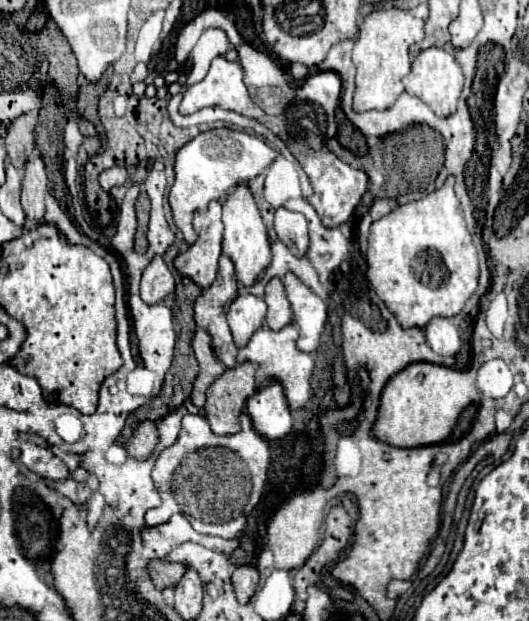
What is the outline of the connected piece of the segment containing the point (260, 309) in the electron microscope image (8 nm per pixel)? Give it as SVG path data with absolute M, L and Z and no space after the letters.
M246 294L246 296L238 296L232 302L226 318L230 332L234 336L234 344L238 348L244 348L248 344L250 336L262 326L264 316L266 316L266 302L258 296Z

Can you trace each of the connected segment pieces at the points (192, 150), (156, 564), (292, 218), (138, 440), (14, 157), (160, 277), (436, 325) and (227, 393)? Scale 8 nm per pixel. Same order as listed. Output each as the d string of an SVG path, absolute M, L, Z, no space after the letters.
M228 128L202 132L192 142L182 146L174 162L176 182L170 188L170 206L174 222L182 230L184 240L188 244L194 244L198 238L192 228L192 216L196 210L206 208L210 200L222 200L230 188L236 188L240 184L240 180L262 174L274 162L274 156L276 152L260 138Z
M150 560L148 562L148 574L158 590L178 584L178 580L184 576L184 572L186 572L184 564L166 562L166 560Z
M284 206L276 208L274 214L274 230L282 240L290 240L294 236L294 244L288 244L296 256L304 256L308 250L308 230L306 230L306 218L300 212L286 210Z
M144 420L136 426L136 430L132 432L132 438L128 440L128 452L132 458L136 460L146 460L152 450L158 444L158 430L156 424L152 420Z
M36 112L22 114L12 122L6 136L6 150L8 158L16 168L24 168L26 160L30 158L30 152L34 150L34 126L36 126Z
M154 256L150 264L142 272L142 284L140 284L140 296L148 304L156 304L158 300L164 300L164 296L174 292L174 276L162 256Z
M434 316L426 324L426 340L430 348L440 356L454 356L460 350L460 332L458 328L442 316Z
M250 362L228 368L206 390L206 420L214 434L228 436L238 432L238 416L246 400L256 392L256 368Z

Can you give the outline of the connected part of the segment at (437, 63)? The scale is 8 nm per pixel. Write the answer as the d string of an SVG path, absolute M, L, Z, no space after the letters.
M436 46L422 50L414 58L412 72L406 78L406 92L424 100L434 110L436 116L450 116L456 112L456 102L460 98L462 86L464 86L462 68L454 60L454 56L448 52L448 48L436 48Z

